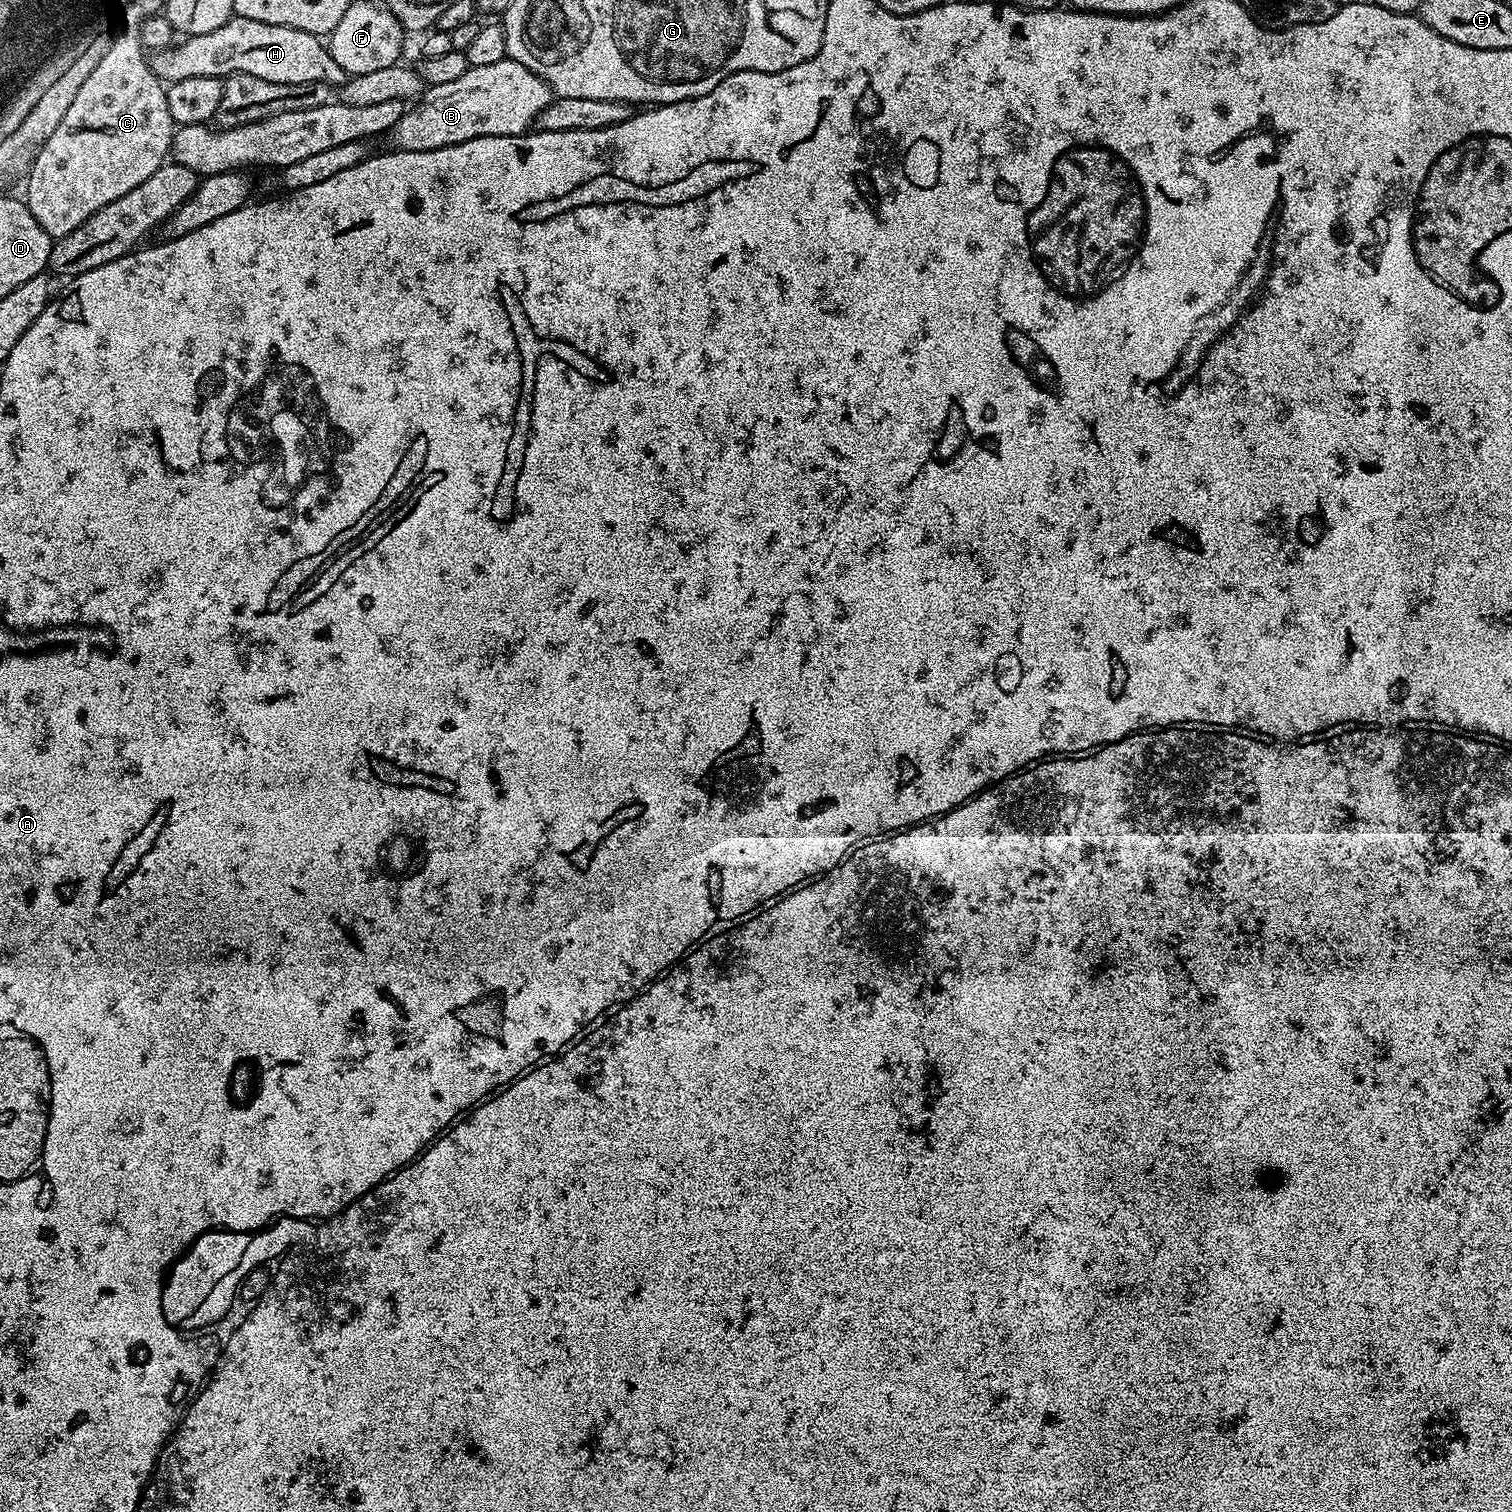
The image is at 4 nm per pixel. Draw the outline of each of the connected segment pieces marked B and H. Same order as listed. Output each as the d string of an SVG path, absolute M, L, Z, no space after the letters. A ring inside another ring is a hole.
M504 59L491 66L469 67L462 78L454 82L442 82L425 87L422 95L405 111L397 124L392 127L391 147L401 152L425 152L438 150L451 144L461 144L479 136L522 136L535 125L538 114L546 110L554 99L554 93L538 74L526 70L522 62Z
M233 15L231 20L218 26L218 30L210 30L210 34L190 36L173 43L171 48L153 51L150 65L154 75L162 82L203 76L227 78L236 72L275 84L322 82L339 86L349 78L342 66L334 62L321 37L285 24L267 24L238 15Z

